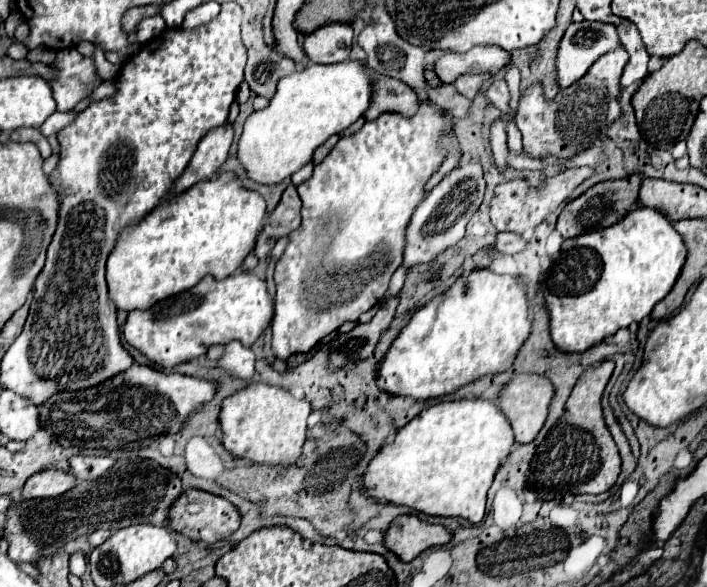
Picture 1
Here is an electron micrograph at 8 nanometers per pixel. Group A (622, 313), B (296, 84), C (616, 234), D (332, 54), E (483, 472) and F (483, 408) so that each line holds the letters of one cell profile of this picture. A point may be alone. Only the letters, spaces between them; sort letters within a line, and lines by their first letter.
A C
B
D
E F

